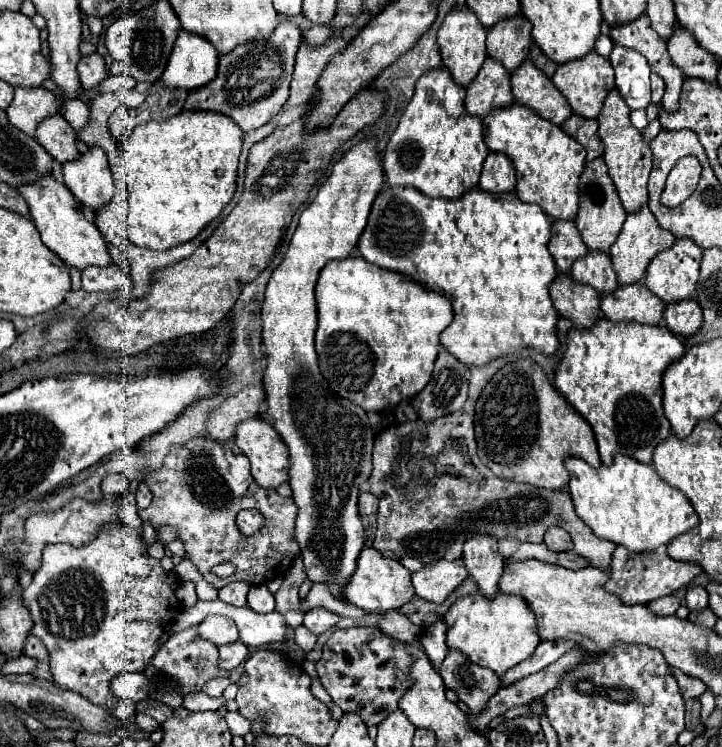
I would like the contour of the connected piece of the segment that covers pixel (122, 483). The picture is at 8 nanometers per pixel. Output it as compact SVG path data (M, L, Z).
M107 474L101 482L101 490L105 496L121 496L129 490L129 480L125 474Z

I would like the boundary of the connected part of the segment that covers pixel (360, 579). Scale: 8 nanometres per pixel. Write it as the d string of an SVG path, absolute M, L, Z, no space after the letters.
M363 546L359 558L357 558L357 568L353 572L353 576L349 578L349 584L345 584L341 588L341 598L365 608L369 612L377 612L377 610L391 610L391 608L401 608L403 604L407 604L413 598L415 590L411 584L411 572L407 568L403 568L397 560L385 558L381 552L377 552L371 546Z

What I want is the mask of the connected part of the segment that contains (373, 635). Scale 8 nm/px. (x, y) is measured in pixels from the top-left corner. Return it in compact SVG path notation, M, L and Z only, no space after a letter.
M377 626L337 628L323 646L317 674L327 694L345 714L355 712L367 726L379 726L387 714L399 708L397 702L401 700L401 694L413 686L413 676L409 674L411 662L413 654L409 648L381 632Z

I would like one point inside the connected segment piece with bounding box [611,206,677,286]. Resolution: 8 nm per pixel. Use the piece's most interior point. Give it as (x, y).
(641, 239)

